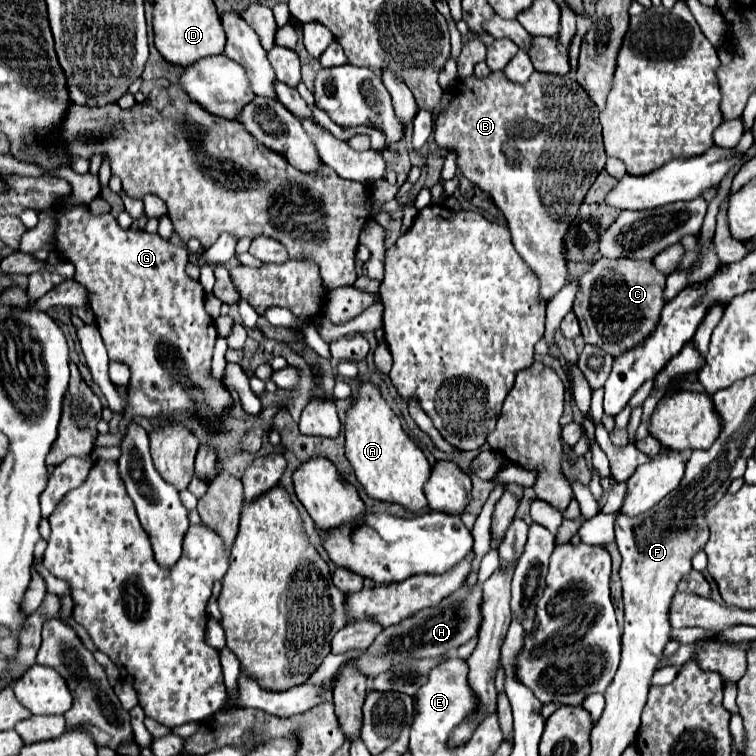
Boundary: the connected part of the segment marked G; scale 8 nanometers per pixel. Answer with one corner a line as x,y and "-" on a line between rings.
68,204
58,212
58,240
54,240
54,250
62,260
74,264
74,280
88,292
88,308
96,318
96,326
106,344
110,360
124,362
132,372
128,384
128,418
150,416
148,412
156,406
154,402
160,402
156,406
160,412
188,410
208,422
216,422
218,416
230,410
232,398
220,382
210,378
212,350
218,332
214,320
204,308
206,294
200,282
190,280
184,272
188,250
184,246
174,246
172,242
166,242
158,234
150,234
146,230
124,230
118,226
112,214
90,216
86,208
86,204

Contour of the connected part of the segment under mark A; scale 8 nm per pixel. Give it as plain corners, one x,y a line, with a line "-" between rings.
360,384
352,406
346,410
344,434
346,458
350,460
356,478
360,480
368,496
386,502
398,502
412,512
428,506
428,500
424,496
424,482
430,476
430,464
424,452
406,436
398,416
392,412
374,384

